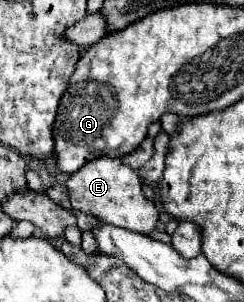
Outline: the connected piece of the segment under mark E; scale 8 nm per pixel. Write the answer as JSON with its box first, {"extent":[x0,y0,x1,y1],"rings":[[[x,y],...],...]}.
{"extent":[65,157,159,233],"rings":[[[103,157],[93,159],[87,163],[87,167],[79,169],[75,175],[71,175],[65,183],[71,199],[71,209],[83,211],[89,215],[95,215],[103,223],[109,223],[113,227],[121,227],[135,233],[151,233],[159,221],[159,211],[155,209],[153,201],[145,199],[141,191],[141,181],[137,171],[123,165],[119,159]]]}

